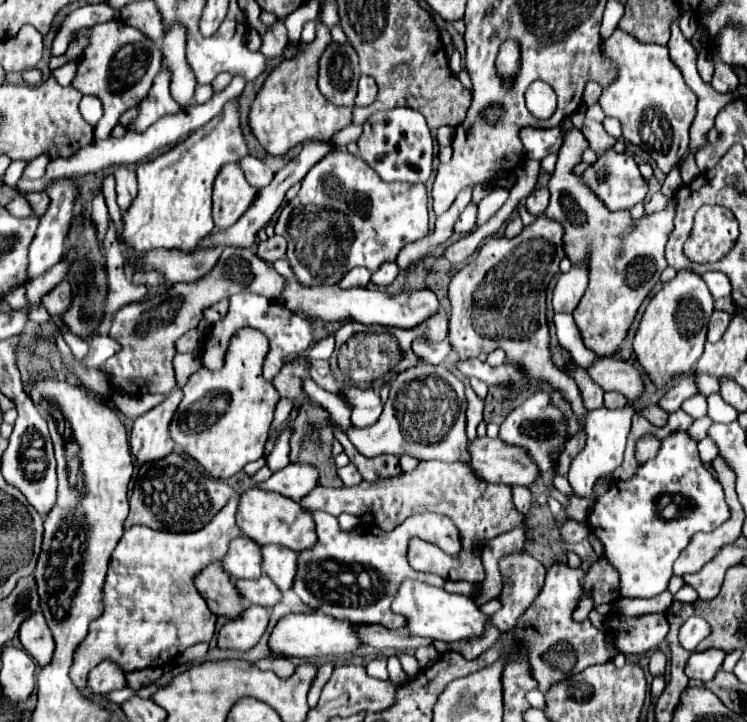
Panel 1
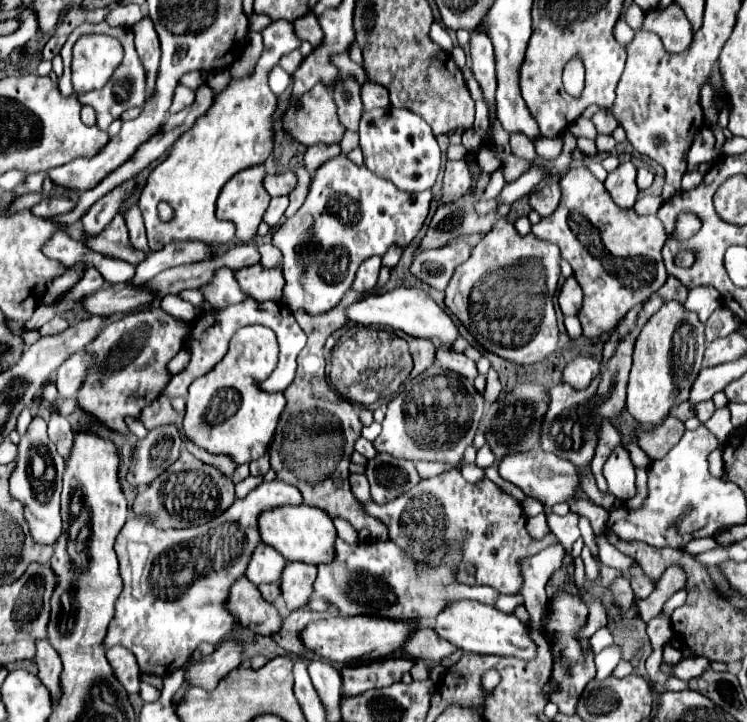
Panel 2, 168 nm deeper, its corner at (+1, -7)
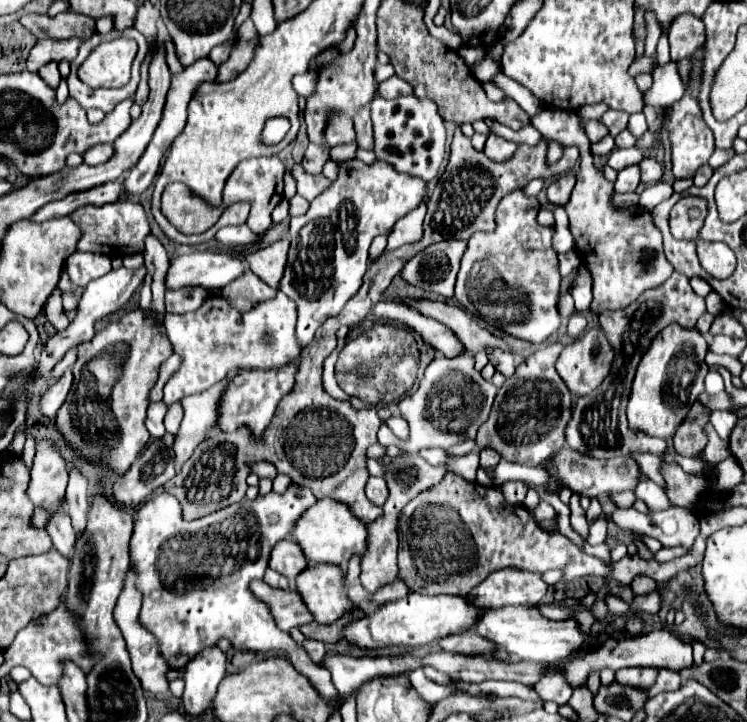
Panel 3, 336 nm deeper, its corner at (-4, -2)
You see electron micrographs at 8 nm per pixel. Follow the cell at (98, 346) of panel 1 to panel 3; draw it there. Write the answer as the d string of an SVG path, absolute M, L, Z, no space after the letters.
M68 368L52 386L50 386L50 390L40 398L40 412L42 412L42 416L44 418L54 418L56 416L56 412L58 412L58 408L64 404L64 400L66 400L66 394L68 394L68 390L70 390L70 386L72 386L72 380L74 380L74 376L72 376L72 370Z

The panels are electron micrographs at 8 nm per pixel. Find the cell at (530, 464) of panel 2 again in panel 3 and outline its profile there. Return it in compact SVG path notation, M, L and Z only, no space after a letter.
M564 448L562 452L558 452L548 462L548 468L552 470L554 480L562 480L564 486L568 486L572 492L578 492L578 494L588 496L588 498L594 498L600 494L610 494L610 492L634 490L634 484L638 484L638 478L642 476L642 470L632 456L594 460L592 456L582 456L580 452L574 452L572 448Z

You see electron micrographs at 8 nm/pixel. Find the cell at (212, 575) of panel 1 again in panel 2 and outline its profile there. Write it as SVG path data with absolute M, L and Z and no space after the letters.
M239 577L231 585L225 609L233 613L235 621L241 627L247 627L259 635L273 635L279 631L281 619L277 609L271 603L263 601L257 587L245 577Z

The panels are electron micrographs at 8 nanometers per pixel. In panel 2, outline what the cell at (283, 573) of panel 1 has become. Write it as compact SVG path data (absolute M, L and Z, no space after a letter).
M287 563L281 573L281 595L285 599L285 605L295 611L303 609L307 599L311 597L311 587L317 575L315 565L301 565L301 563Z

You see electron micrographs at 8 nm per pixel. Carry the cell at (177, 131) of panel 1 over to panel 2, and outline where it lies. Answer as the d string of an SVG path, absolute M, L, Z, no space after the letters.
M249 31L247 35L247 45L245 51L241 53L241 57L229 67L229 73L233 79L241 79L253 73L255 63L259 61L263 51L263 41L261 41L261 33L259 31Z

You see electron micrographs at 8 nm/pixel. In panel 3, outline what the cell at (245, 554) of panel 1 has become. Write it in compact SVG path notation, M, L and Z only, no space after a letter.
M286 538L282 542L278 542L272 550L270 556L270 568L284 574L288 580L296 580L296 576L300 572L304 572L304 568L308 566L308 560L302 552L302 548L298 548L298 544L294 544L294 540Z

